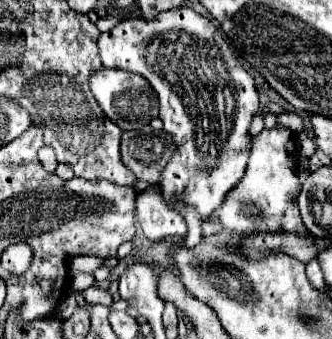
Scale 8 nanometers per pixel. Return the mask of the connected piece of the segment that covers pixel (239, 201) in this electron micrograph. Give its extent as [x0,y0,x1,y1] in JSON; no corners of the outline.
[202,125,308,235]

